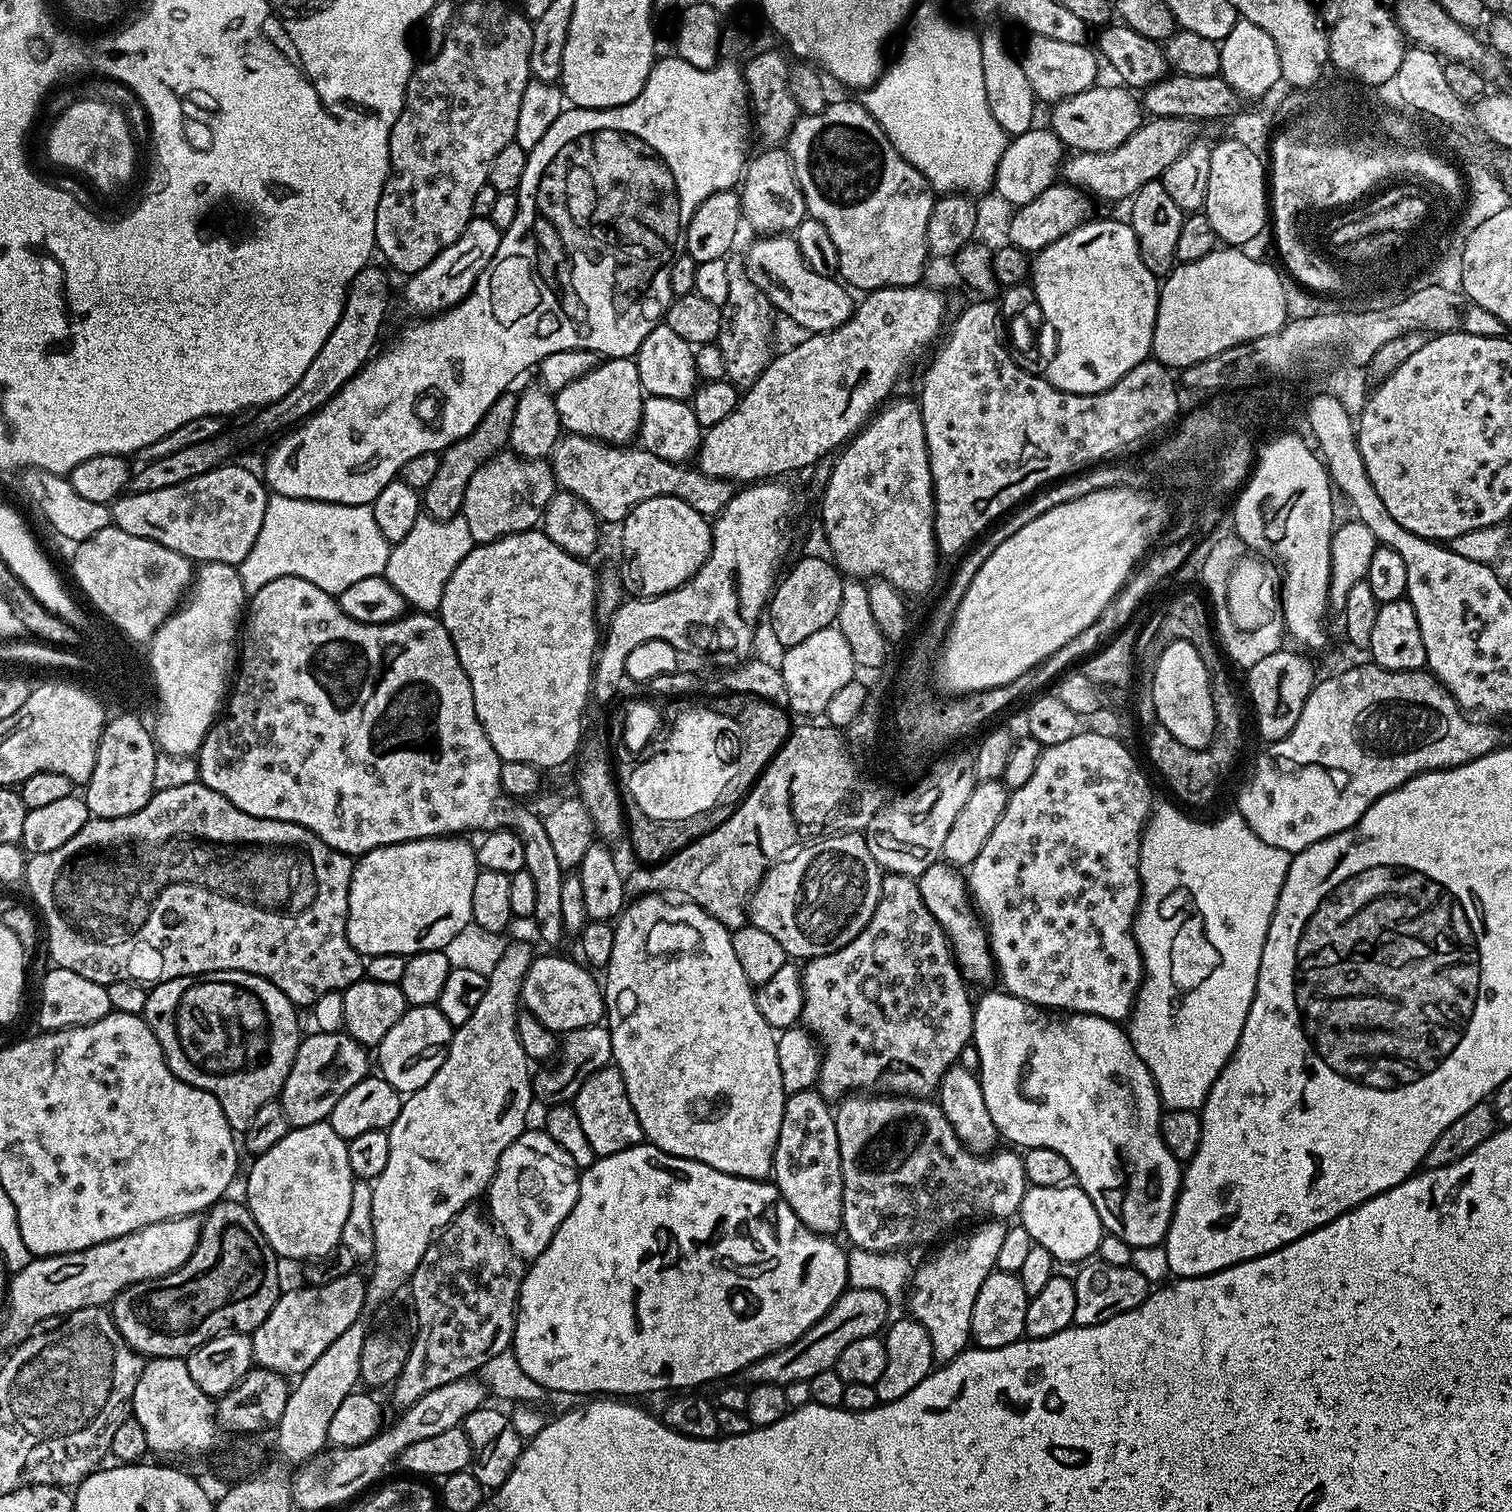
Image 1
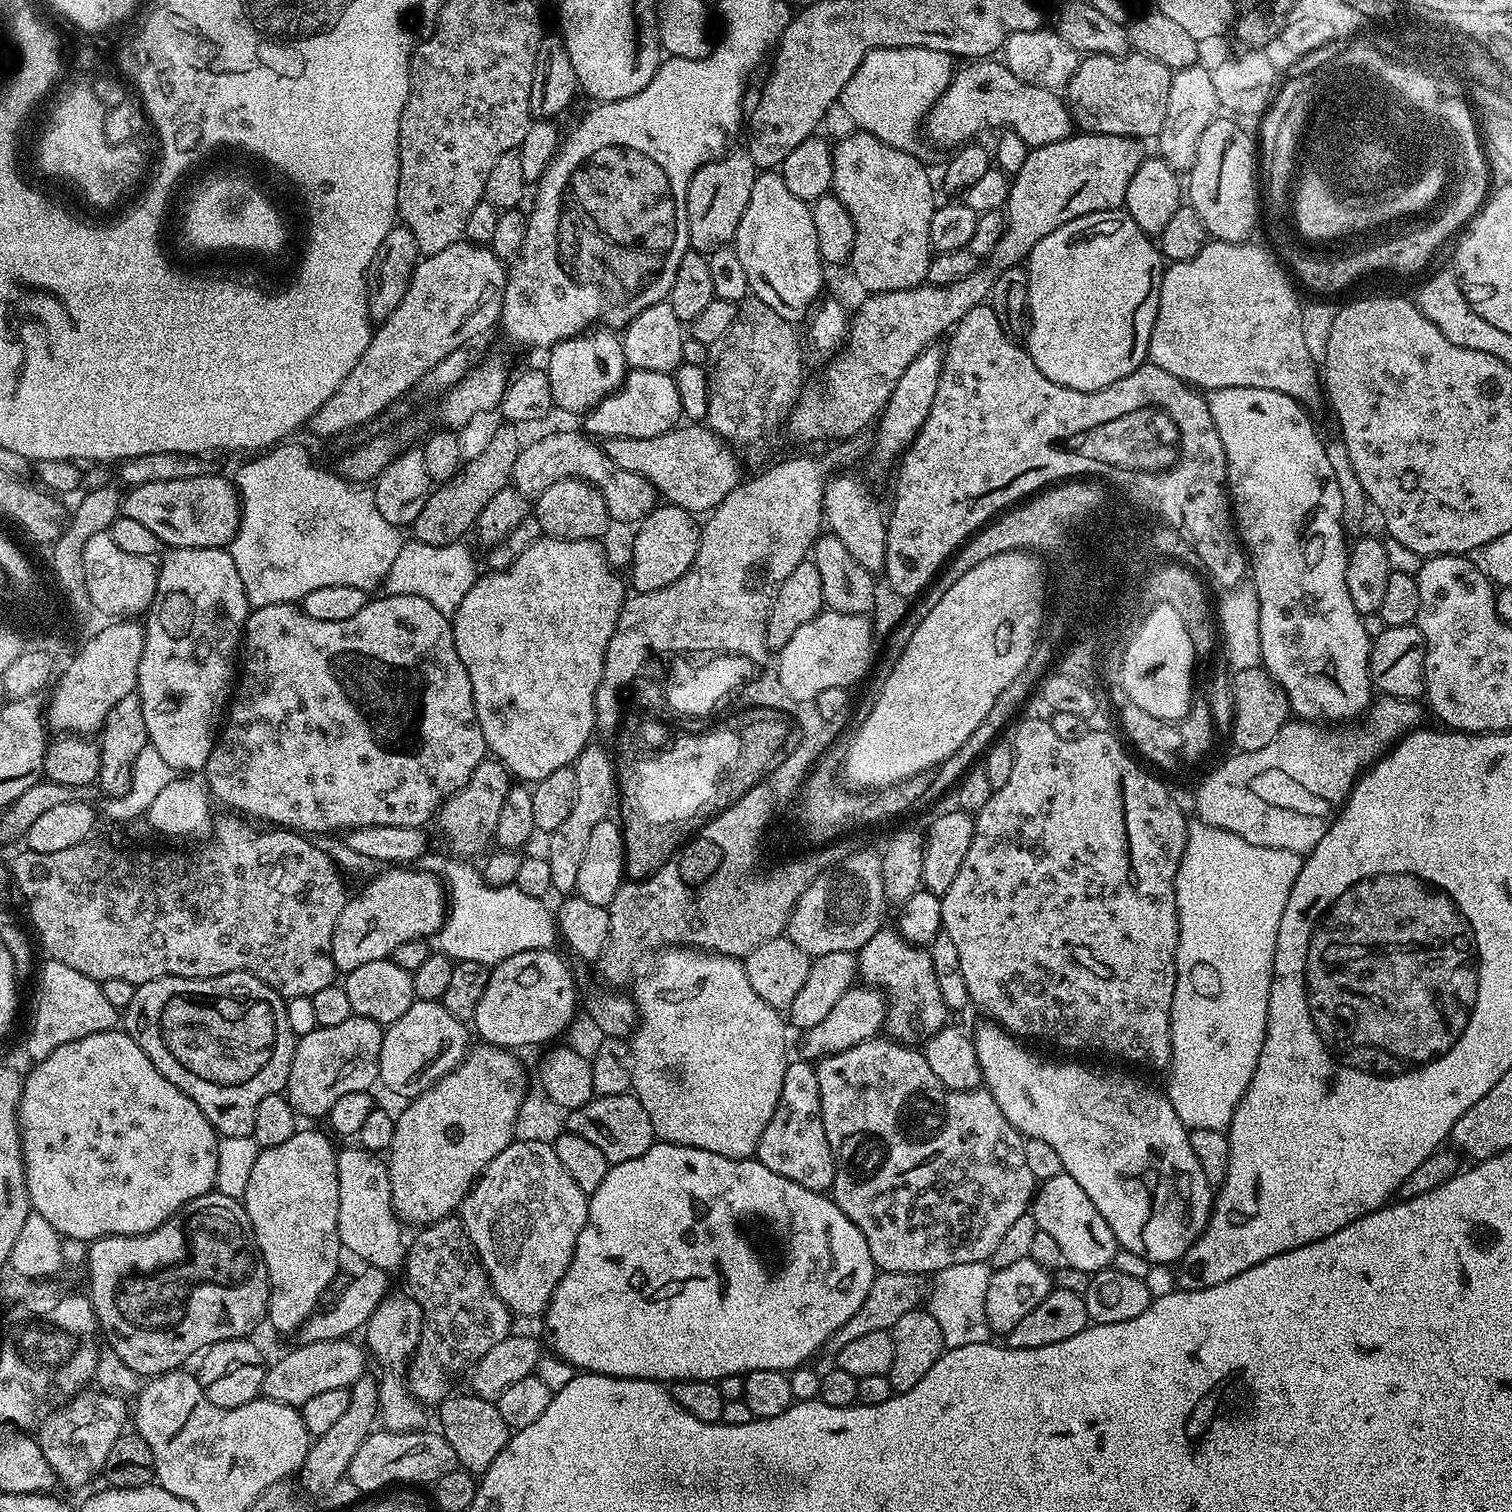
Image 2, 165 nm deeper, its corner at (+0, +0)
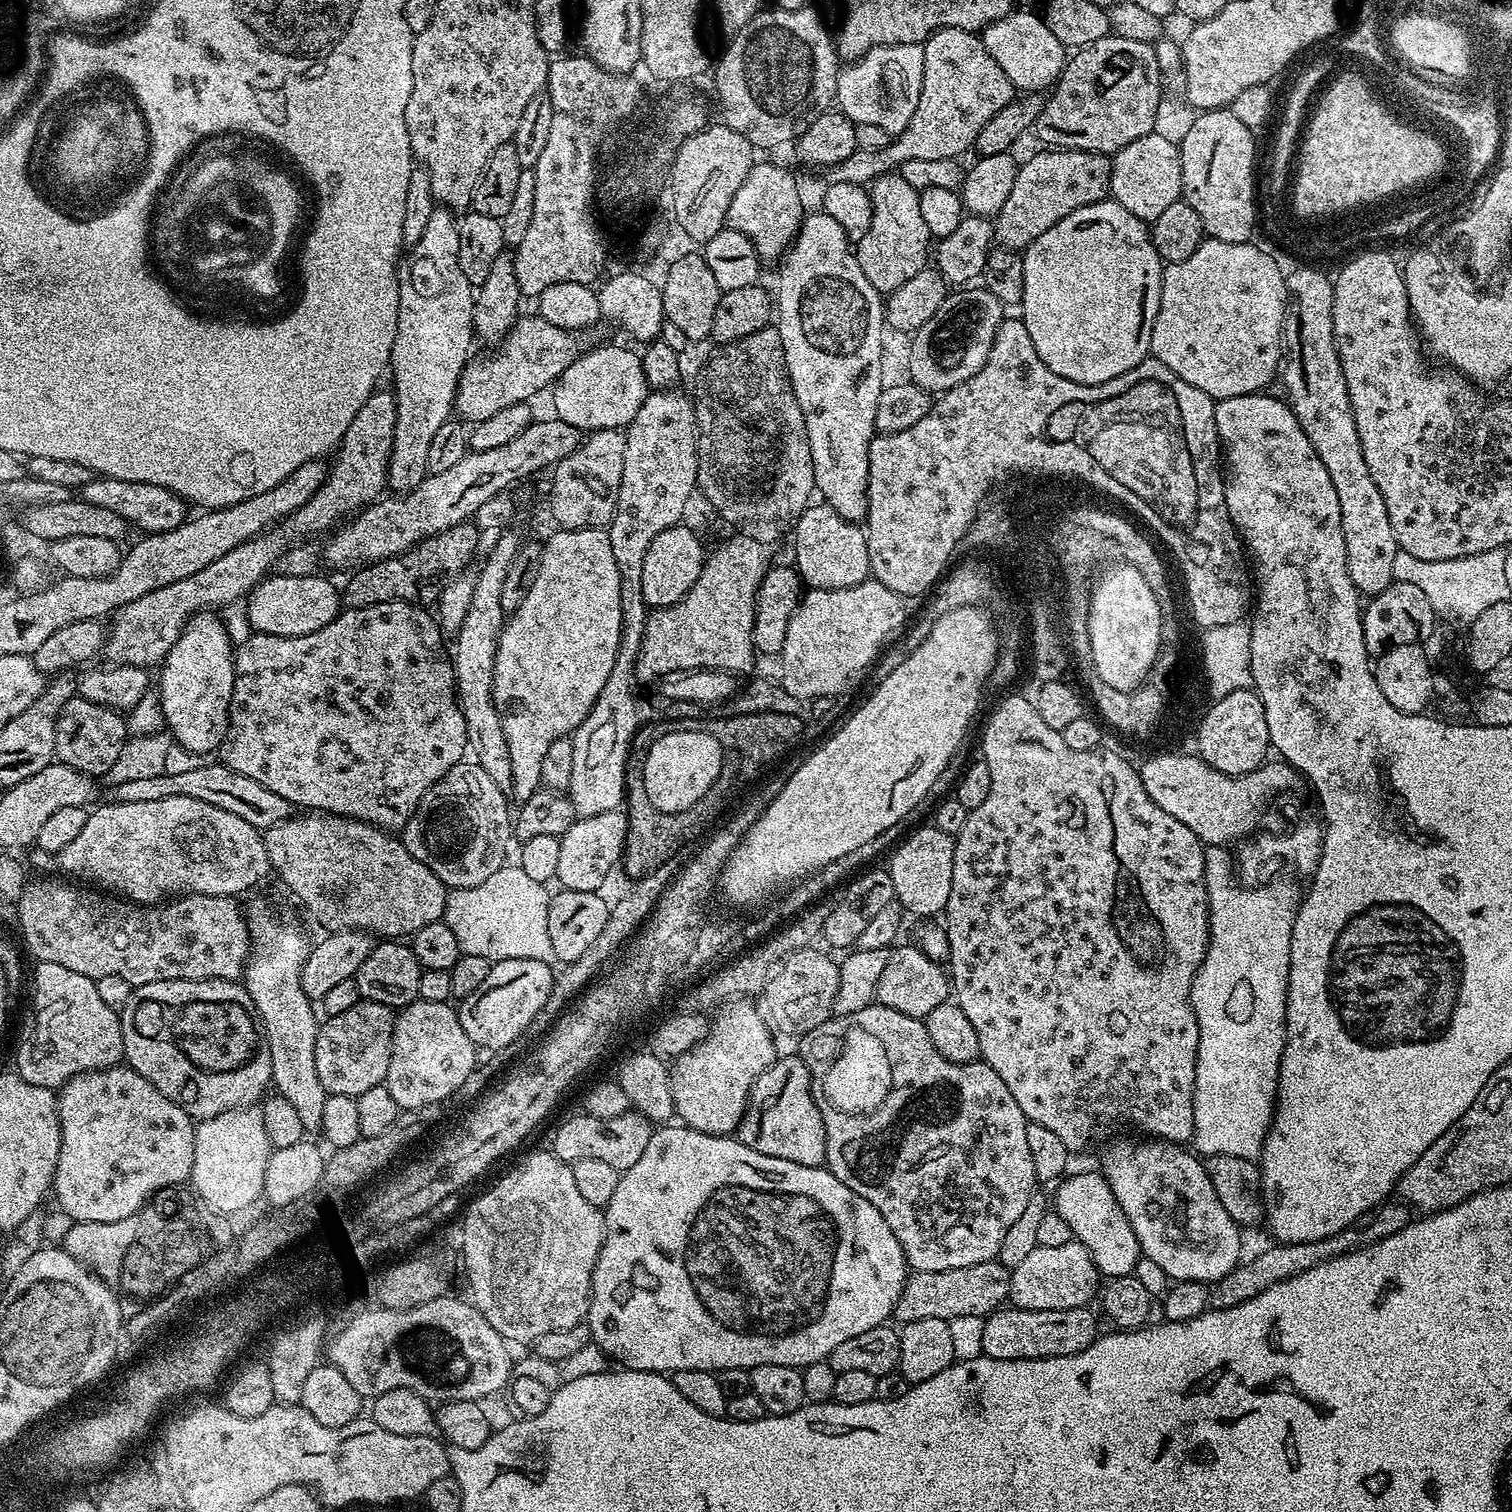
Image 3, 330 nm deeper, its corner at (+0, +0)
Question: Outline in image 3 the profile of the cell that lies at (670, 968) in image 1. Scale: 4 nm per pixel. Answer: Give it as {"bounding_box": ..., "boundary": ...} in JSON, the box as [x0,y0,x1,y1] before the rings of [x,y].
{"bounding_box":[670,998,778,1136],"boundary":[[[737,998],[731,1002],[725,1003],[723,1007],[715,1013],[714,1019],[710,1024],[710,1031],[707,1038],[702,1042],[698,1042],[692,1047],[686,1054],[682,1054],[677,1058],[677,1060],[671,1061],[670,1064],[670,1094],[674,1098],[674,1106],[676,1107],[675,1115],[677,1117],[681,1116],[683,1123],[687,1127],[698,1130],[699,1132],[705,1132],[711,1136],[727,1136],[729,1134],[735,1133],[740,1127],[740,1120],[744,1116],[744,1111],[748,1108],[748,1096],[752,1092],[752,1087],[754,1082],[760,1077],[762,1073],[766,1071],[771,1064],[778,1058],[778,1051],[776,1052],[776,1044],[772,1041],[772,1036],[774,1037],[773,1029],[770,1027],[769,1021],[766,1019],[765,1013],[761,1011],[759,1007],[755,1008],[755,1003],[749,1002],[744,998]]]}

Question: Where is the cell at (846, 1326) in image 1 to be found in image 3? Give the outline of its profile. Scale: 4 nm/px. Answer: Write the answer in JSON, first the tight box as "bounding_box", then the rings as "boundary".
{"bounding_box":[894,1259,1010,1325],"boundary":[[[999,1259],[991,1260],[990,1262],[978,1262],[978,1266],[962,1266],[958,1270],[938,1270],[937,1272],[912,1272],[908,1277],[908,1281],[902,1286],[902,1294],[896,1303],[894,1313],[895,1319],[900,1319],[901,1325],[909,1324],[910,1322],[918,1322],[918,1318],[942,1318],[946,1321],[952,1321],[956,1318],[962,1318],[963,1315],[976,1315],[985,1317],[999,1309],[1001,1305],[1008,1300],[1008,1291],[1010,1290],[1010,1272],[1000,1263]]]}

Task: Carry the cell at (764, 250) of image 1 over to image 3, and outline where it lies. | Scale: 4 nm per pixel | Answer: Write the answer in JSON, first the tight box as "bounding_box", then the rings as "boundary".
{"bounding_box":[727,163,806,261],"boundary":[[[753,163],[746,182],[738,186],[738,194],[730,201],[727,227],[738,230],[750,238],[754,250],[761,261],[779,261],[788,251],[788,245],[800,233],[800,223],[806,215],[804,200],[800,197],[800,188],[796,180],[780,164]]]}

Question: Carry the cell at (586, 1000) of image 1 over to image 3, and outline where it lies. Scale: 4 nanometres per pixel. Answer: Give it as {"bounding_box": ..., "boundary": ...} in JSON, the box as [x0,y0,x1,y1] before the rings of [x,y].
{"bounding_box":[458,958,554,1050],"boundary":[[[510,958],[493,963],[490,974],[474,994],[459,1001],[458,1011],[462,1030],[466,1030],[470,1042],[478,1047],[493,1050],[508,1046],[525,1035],[527,1027],[542,1011],[551,994],[554,968],[552,964],[534,961],[532,958]]]}

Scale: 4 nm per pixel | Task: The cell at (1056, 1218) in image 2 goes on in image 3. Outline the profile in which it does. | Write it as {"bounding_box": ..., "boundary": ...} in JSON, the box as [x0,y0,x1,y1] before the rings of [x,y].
{"bounding_box":[1054,1171,1141,1277],"boundary":[[[1099,1171],[1076,1172],[1065,1175],[1055,1185],[1054,1210],[1070,1226],[1075,1240],[1086,1250],[1090,1250],[1090,1258],[1094,1258],[1094,1266],[1098,1266],[1101,1277],[1131,1276],[1136,1271],[1136,1263],[1141,1258],[1140,1243],[1130,1226],[1128,1216],[1122,1214],[1122,1206],[1118,1206],[1118,1198],[1108,1185],[1108,1180]]]}

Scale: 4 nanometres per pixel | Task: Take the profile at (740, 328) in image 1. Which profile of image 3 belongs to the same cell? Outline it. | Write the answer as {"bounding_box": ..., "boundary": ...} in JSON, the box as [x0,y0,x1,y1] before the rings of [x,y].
{"bounding_box":[696,326,816,524],"boundary":[[[774,326],[758,330],[754,334],[746,334],[746,338],[735,340],[729,344],[721,344],[716,353],[704,364],[700,377],[696,380],[696,457],[698,458],[698,474],[696,486],[699,495],[708,499],[708,504],[728,524],[752,524],[755,520],[788,520],[800,515],[808,507],[816,492],[814,482],[814,462],[810,458],[810,438],[806,434],[806,422],[802,418],[802,406],[798,406],[798,398],[792,389],[792,383],[786,370],[786,354],[782,350],[780,332]]]}

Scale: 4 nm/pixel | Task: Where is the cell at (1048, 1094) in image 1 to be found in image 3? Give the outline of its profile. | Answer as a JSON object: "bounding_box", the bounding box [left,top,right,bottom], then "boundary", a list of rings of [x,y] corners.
{"bounding_box":[1102,1139,1242,1285],"boundary":[[[1113,1139],[1107,1145],[1109,1148],[1104,1152],[1102,1174],[1114,1190],[1118,1206],[1122,1206],[1122,1214],[1128,1216],[1130,1226],[1140,1243],[1142,1255],[1150,1258],[1150,1262],[1155,1262],[1157,1266],[1162,1266],[1172,1282],[1211,1285],[1230,1274],[1242,1260],[1242,1228],[1234,1222],[1234,1218],[1230,1218],[1230,1214],[1226,1214],[1226,1206],[1218,1202],[1218,1194],[1214,1194],[1214,1186],[1210,1186],[1210,1178],[1204,1169],[1204,1160],[1191,1151],[1188,1153],[1187,1147],[1171,1144],[1168,1140],[1136,1139],[1140,1140]]]}

